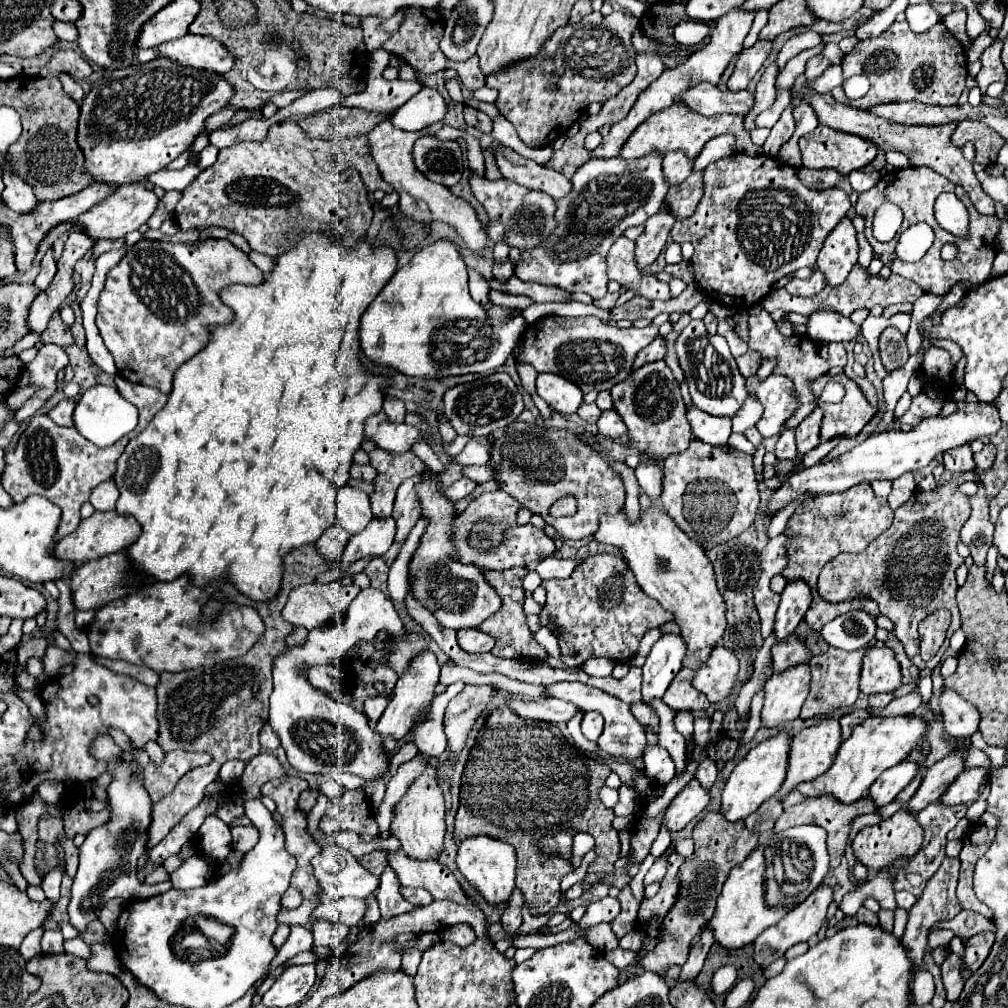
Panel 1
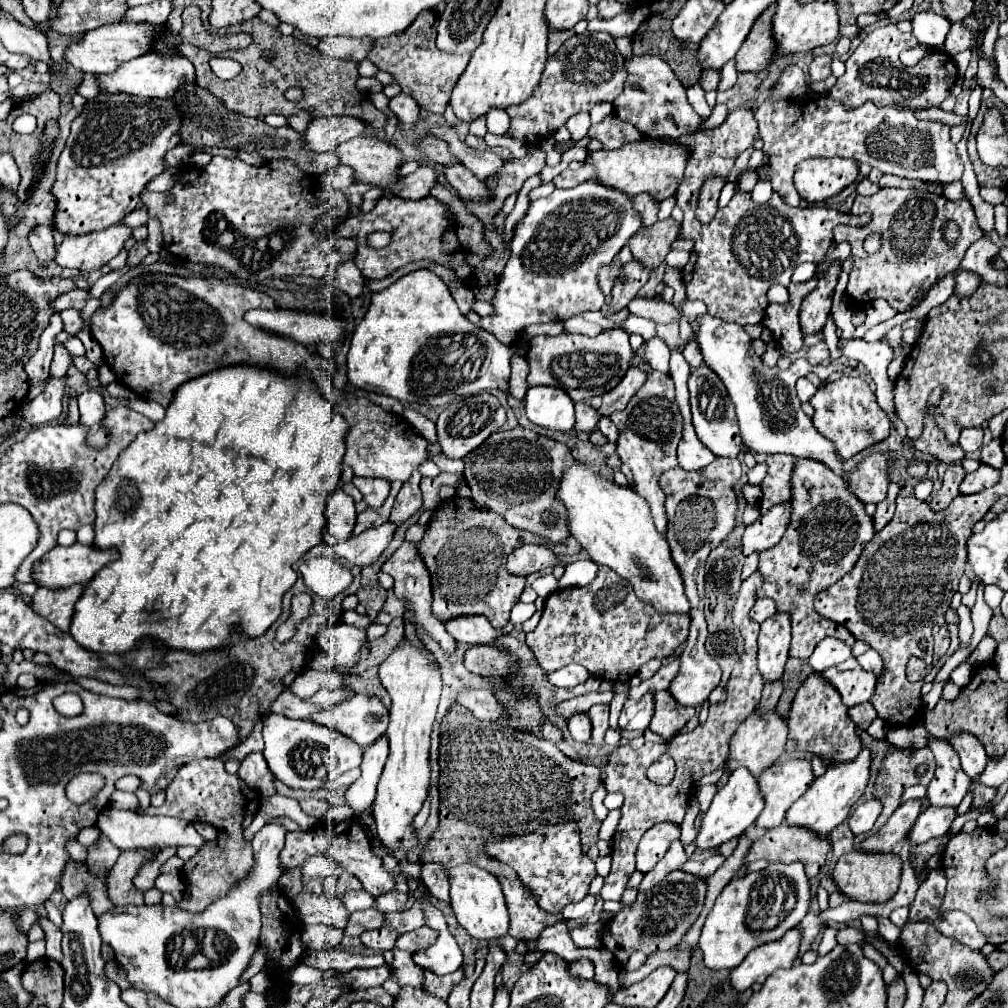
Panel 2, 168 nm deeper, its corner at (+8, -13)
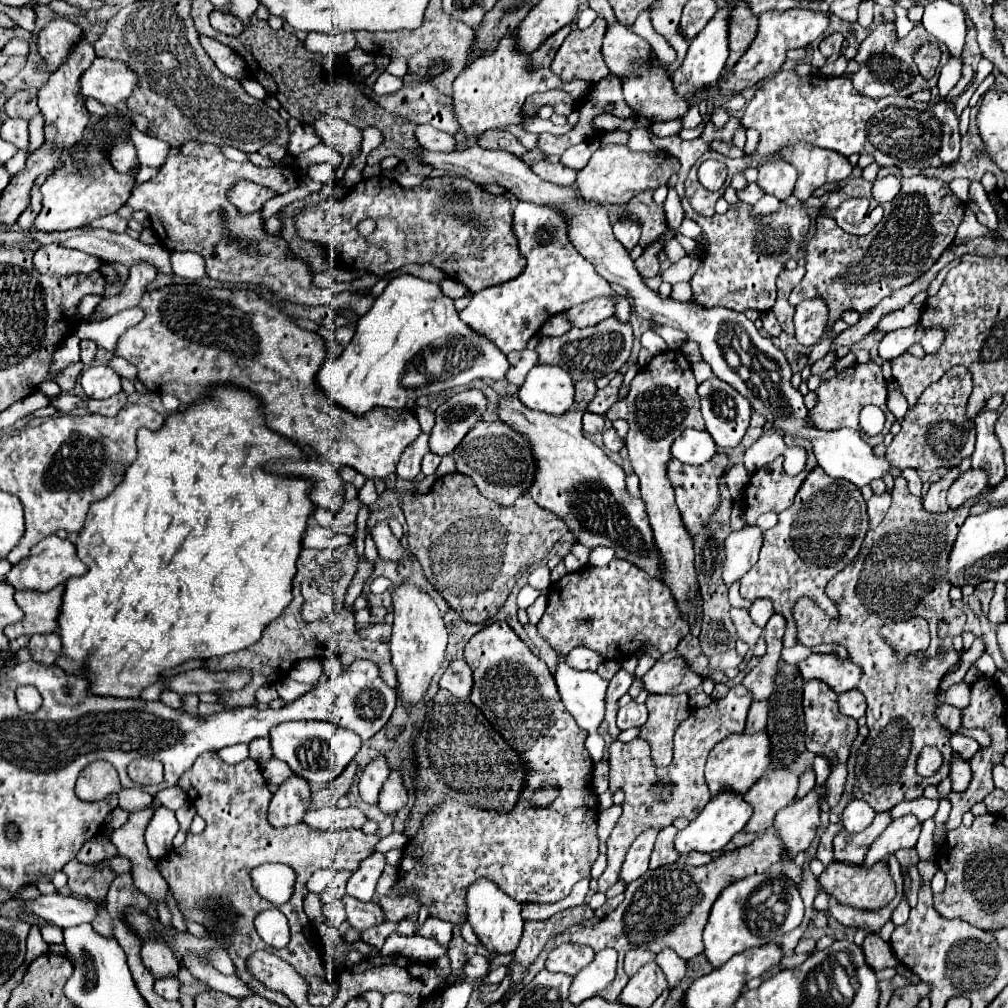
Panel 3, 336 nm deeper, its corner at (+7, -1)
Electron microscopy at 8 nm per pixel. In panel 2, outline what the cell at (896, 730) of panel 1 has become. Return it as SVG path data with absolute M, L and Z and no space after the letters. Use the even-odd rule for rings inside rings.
M864 748L856 760L846 762L846 764L828 766L826 774L816 778L812 782L812 786L804 792L804 796L798 798L790 806L790 810L786 814L786 824L808 828L814 834L828 836L838 824L842 824L848 818L852 806L860 800L860 796L868 784L868 778L870 778L870 750Z

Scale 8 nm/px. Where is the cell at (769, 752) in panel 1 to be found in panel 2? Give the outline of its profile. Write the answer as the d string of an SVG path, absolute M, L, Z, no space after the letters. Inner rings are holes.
M738 768L734 774L730 774L728 782L716 792L708 812L702 816L700 832L694 840L696 848L698 850L716 850L724 842L728 842L732 838L740 838L744 834L744 830L756 822L762 808L764 808L764 800L760 796L756 778L746 768Z

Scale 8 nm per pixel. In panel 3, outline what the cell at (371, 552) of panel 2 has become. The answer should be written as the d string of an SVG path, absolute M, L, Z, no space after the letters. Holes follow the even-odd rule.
M311 524L305 532L305 548L331 548L331 550L335 550L341 545L351 544L351 541L351 536L339 536L331 528L321 528L319 524Z

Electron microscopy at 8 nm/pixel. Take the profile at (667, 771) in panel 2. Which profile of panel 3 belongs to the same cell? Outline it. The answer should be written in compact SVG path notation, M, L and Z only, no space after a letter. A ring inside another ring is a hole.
M649 694L647 698L649 720L641 728L641 738L651 742L651 762L655 768L665 768L673 762L673 738L675 728L691 714L689 696L659 696Z

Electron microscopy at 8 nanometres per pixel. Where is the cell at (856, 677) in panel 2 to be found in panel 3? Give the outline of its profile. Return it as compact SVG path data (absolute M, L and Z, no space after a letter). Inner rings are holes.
M811 654L805 662L797 664L803 680L823 680L837 694L853 690L861 680L861 668L847 656L841 660L837 654Z

